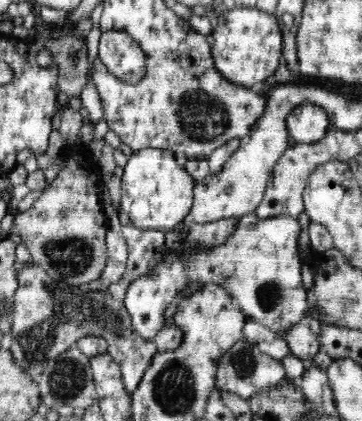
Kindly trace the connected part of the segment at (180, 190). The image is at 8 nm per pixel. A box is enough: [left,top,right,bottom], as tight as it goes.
[120,148,196,232]

